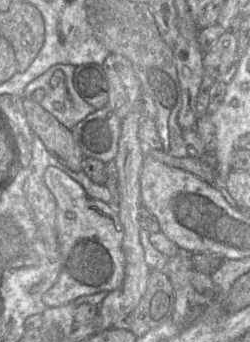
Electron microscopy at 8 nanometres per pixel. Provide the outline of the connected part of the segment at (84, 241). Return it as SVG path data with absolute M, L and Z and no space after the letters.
M48 166L45 169L44 181L56 200L55 224L62 266L56 283L43 294L43 303L47 308L58 307L73 303L75 299L81 296L118 289L125 277L125 255L122 250L124 230L115 207L88 196L80 183L55 166Z

